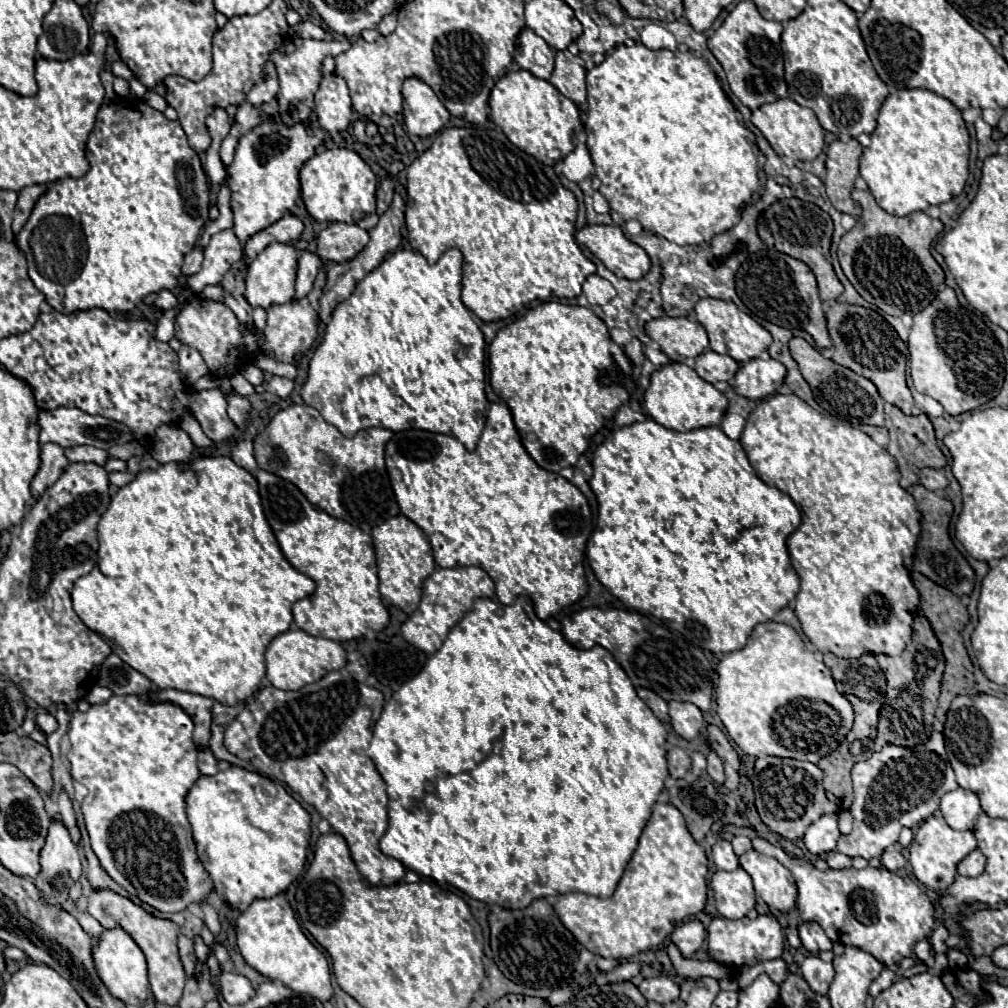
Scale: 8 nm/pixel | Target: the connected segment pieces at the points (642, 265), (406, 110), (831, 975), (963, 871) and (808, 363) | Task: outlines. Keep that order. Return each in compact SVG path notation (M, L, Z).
M587 225L575 233L575 239L617 277L623 275L625 279L637 281L651 271L651 259L645 249L629 241L619 225Z
M415 77L405 79L403 83L403 115L407 131L417 137L439 133L451 117L433 89Z
M809 955L801 965L801 975L817 995L827 995L829 985L835 979L835 969L831 963L821 961L817 955Z
M975 849L973 853L969 853L957 867L957 873L959 875L965 875L965 877L979 877L983 871L985 871L985 855Z
M793 337L789 341L789 349L791 349L791 355L797 361L805 381L811 385L815 401L829 415L833 415L841 421L847 421L853 427L859 425L859 423L883 427L883 423L885 423L885 419L883 419L883 399L881 399L881 395L877 393L877 389L871 381L867 381L865 377L859 377L857 373L851 373L851 369L847 369L847 367L835 365L831 359L825 359L815 347L811 347L801 337Z

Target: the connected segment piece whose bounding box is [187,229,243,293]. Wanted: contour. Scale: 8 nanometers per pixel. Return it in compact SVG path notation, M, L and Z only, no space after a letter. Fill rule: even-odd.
M225 229L211 237L205 259L201 269L189 277L187 287L193 293L199 293L207 285L219 285L225 277L225 273L243 257L243 247L239 245L233 229Z

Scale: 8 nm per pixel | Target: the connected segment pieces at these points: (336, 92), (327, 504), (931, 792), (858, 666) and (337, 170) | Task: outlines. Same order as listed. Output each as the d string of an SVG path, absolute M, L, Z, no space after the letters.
M334 56L325 57L323 81L315 93L315 115L319 119L319 125L329 133L345 131L353 117L347 83L341 77L335 77L335 67Z
M289 405L255 439L255 459L265 471L271 471L295 483L303 495L329 513L365 533L399 515L399 505L385 469L385 445L393 433L389 429L365 429L353 437L343 437L329 425L315 407Z
M939 731L931 733L927 745L915 749L903 749L897 745L885 745L871 759L861 761L851 771L855 799L851 805L853 831L841 835L837 841L837 851L847 857L861 855L869 860L881 857L881 853L899 841L903 827L917 827L939 811L939 801L947 791L957 789L955 773L949 765L943 735Z
M831 653L825 655L825 665L831 669L833 679L837 683L837 689L841 695L845 695L849 699L849 703L855 709L855 739L861 743L867 743L869 749L873 747L873 739L877 737L877 723L879 723L879 709L885 701L885 687L887 687L887 679L885 673L881 671L877 659L873 655L863 655L859 659L841 659L835 657Z
M327 149L323 153L315 153L301 169L301 195L309 215L323 223L323 221L341 221L353 223L357 215L371 215L375 213L375 191L377 191L377 177L371 167L351 149Z

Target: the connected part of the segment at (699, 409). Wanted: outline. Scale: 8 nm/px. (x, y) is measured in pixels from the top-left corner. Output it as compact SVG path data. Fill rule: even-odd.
M669 363L651 375L651 385L643 399L645 413L659 425L675 431L691 431L699 427L721 425L727 413L727 397L711 383L703 381L691 367L683 363Z

